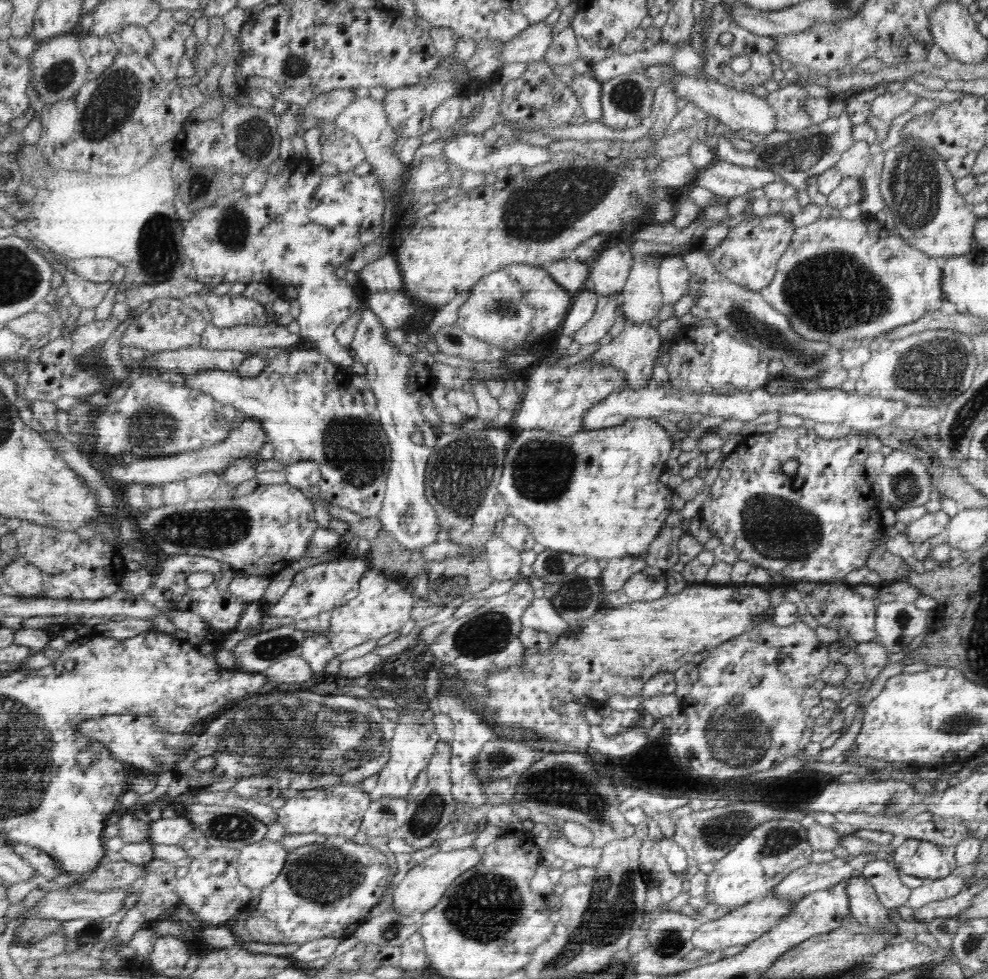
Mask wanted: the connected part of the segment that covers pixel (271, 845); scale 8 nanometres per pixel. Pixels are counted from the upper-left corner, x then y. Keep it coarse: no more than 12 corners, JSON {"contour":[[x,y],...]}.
{"contour":[[263,838],[242,848],[239,881],[264,890],[289,851]]}

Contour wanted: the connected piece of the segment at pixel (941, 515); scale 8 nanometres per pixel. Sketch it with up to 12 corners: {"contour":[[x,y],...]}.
{"contour":[[942,510],[907,524],[908,541],[922,552],[946,530]]}

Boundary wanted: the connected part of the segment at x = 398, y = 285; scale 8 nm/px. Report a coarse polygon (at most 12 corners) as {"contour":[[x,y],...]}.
{"contour":[[390,248],[359,273],[367,292],[403,292]]}

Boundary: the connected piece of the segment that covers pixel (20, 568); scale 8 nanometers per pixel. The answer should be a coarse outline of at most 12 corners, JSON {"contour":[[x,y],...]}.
{"contour":[[18,556],[3,570],[17,597],[42,597],[42,571]]}

